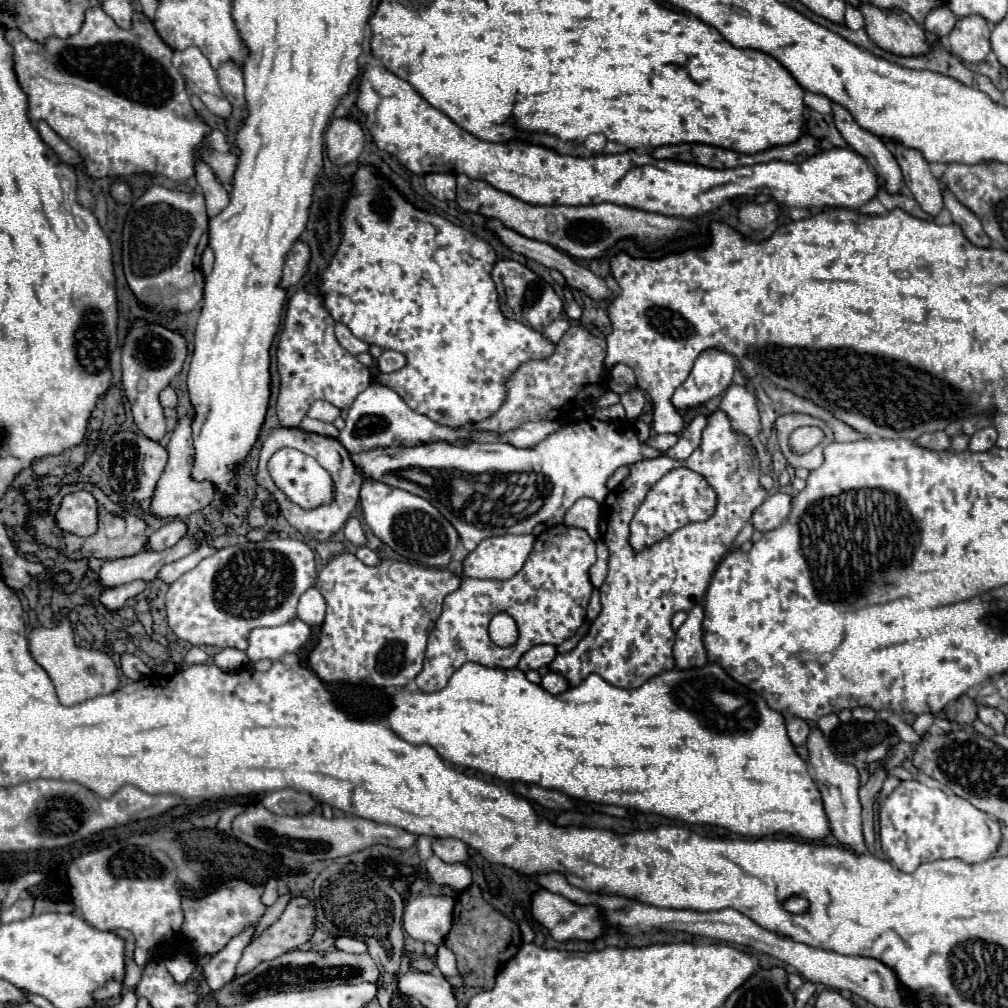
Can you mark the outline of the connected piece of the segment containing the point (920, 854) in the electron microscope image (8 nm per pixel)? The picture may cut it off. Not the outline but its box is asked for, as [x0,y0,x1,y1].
[880,780,1002,872]

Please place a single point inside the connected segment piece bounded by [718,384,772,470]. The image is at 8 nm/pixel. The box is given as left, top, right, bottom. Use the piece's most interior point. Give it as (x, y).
(739, 403)

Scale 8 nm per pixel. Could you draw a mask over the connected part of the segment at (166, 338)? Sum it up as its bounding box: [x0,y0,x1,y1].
[122,320,186,442]

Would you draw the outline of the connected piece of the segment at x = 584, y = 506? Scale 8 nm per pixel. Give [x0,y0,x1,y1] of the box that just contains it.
[564,498,600,540]

